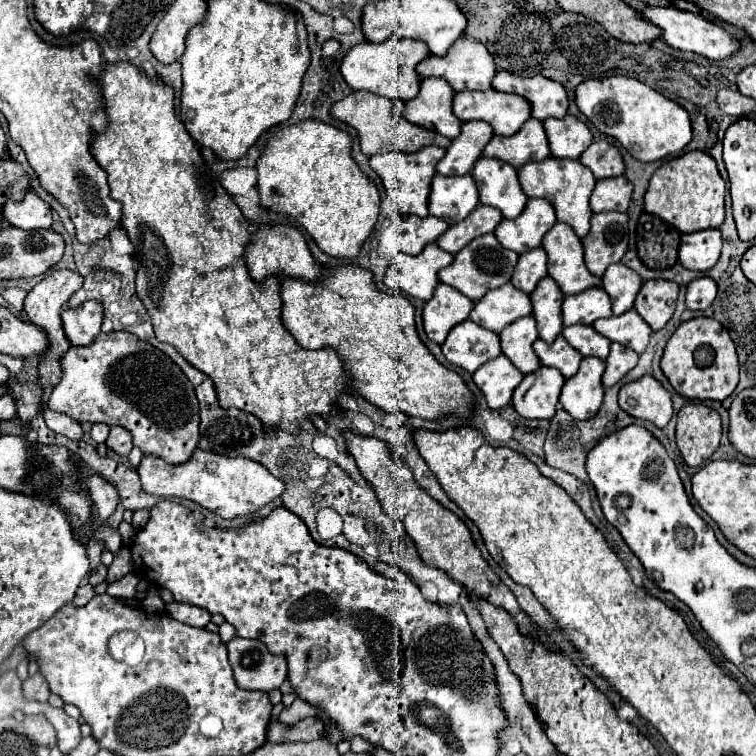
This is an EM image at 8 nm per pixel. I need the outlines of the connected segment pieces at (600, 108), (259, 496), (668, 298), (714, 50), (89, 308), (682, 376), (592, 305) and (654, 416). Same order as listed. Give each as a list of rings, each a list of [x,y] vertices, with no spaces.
[[[632,77],[582,81],[576,87],[576,105],[600,133],[620,141],[642,163],[676,157],[692,141],[692,125],[686,109]]]
[[[196,449],[194,455],[182,465],[168,465],[160,459],[160,495],[162,497],[184,497],[204,509],[234,519],[238,515],[252,513],[262,505],[274,501],[284,491],[284,483],[270,475],[260,463],[244,457],[222,457],[210,451]]]
[[[646,281],[636,297],[634,309],[650,325],[660,331],[674,315],[678,299],[678,285],[672,281]]]
[[[648,7],[640,13],[644,19],[652,21],[654,25],[658,25],[662,29],[662,39],[674,47],[674,49],[682,49],[682,51],[692,51],[698,53],[706,59],[712,61],[722,61],[728,59],[730,55],[734,55],[740,49],[740,41],[728,33],[724,27],[708,21],[706,17],[702,17],[700,13],[688,13],[688,11],[680,11],[676,7]]]
[[[84,301],[76,309],[62,311],[62,327],[72,345],[90,345],[102,327],[102,303]]]
[[[708,317],[682,323],[670,337],[660,365],[674,391],[692,401],[724,401],[738,385],[736,347],[728,331]]]
[[[602,287],[582,291],[578,295],[568,295],[562,305],[564,325],[592,325],[596,319],[612,315],[608,293]]]
[[[652,375],[626,383],[620,389],[620,407],[628,415],[650,421],[660,429],[664,429],[672,419],[670,393]]]

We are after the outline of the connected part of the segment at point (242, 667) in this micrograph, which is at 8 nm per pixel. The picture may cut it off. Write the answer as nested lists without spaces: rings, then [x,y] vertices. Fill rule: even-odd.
[[[234,637],[226,647],[234,681],[240,689],[258,689],[268,693],[278,689],[286,679],[286,659],[272,655],[264,643]]]

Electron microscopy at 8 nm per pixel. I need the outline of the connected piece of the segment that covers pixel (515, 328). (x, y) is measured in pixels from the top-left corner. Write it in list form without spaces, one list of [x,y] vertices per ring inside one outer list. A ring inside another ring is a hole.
[[[534,317],[518,319],[516,323],[508,325],[500,335],[502,353],[524,375],[540,369],[540,359],[532,349],[532,343],[536,339],[538,339],[538,329],[536,329],[536,319]]]

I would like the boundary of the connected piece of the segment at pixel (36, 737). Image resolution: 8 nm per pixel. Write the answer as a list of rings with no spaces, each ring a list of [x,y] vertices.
[[[26,715],[24,717],[24,729],[26,729],[26,737],[32,743],[48,745],[48,747],[56,745],[56,731],[48,723],[48,719],[44,719],[42,715]]]

